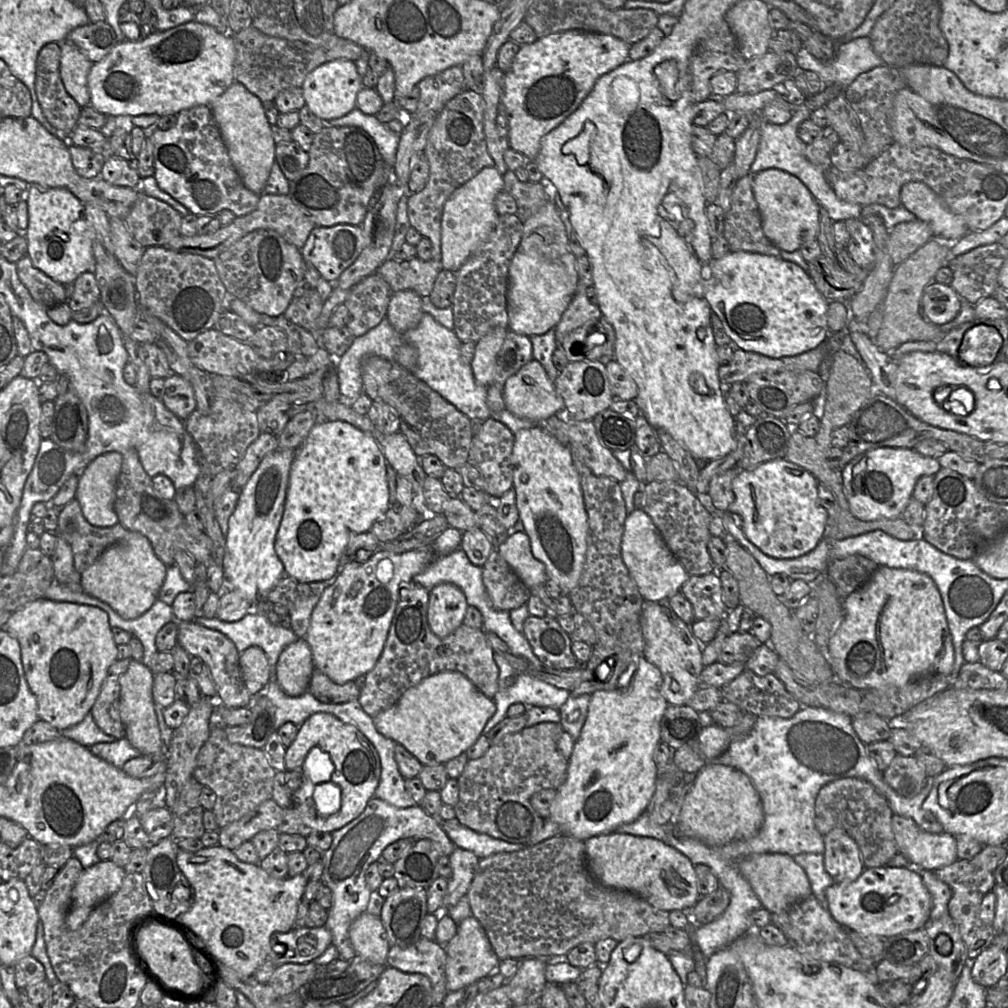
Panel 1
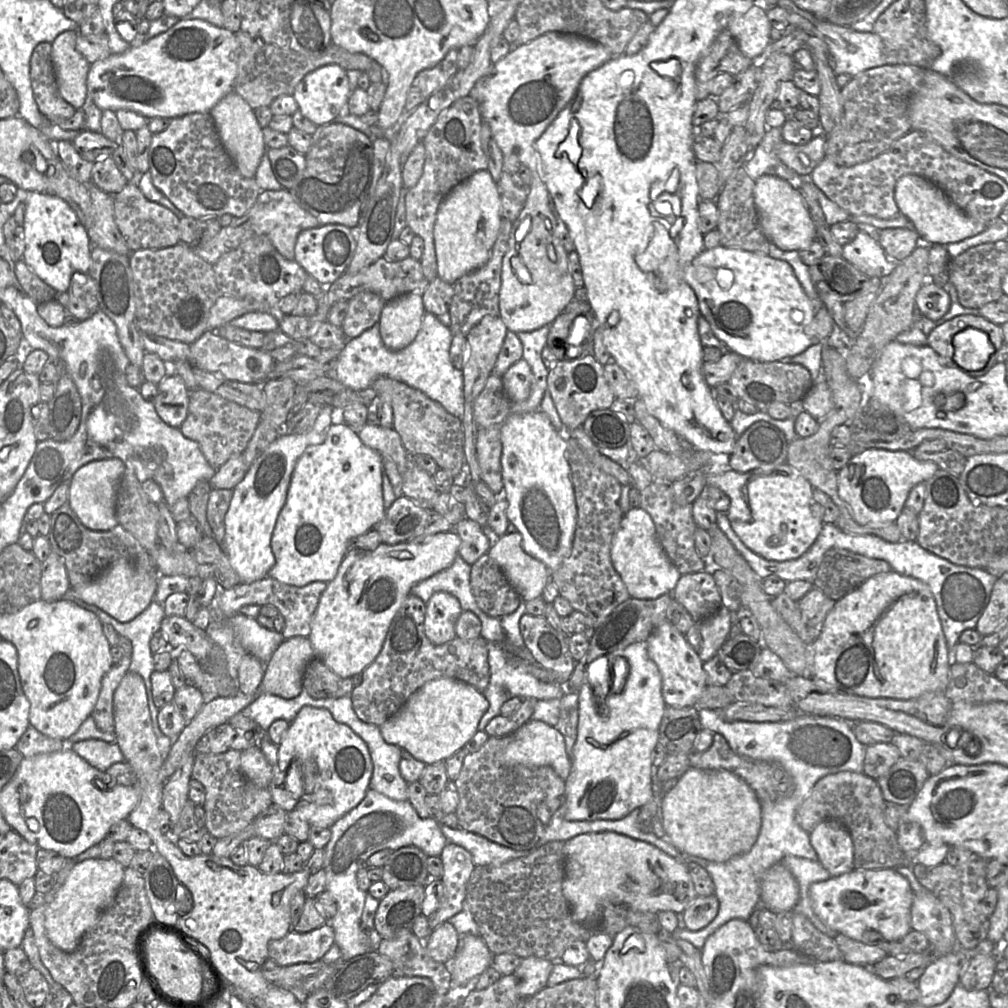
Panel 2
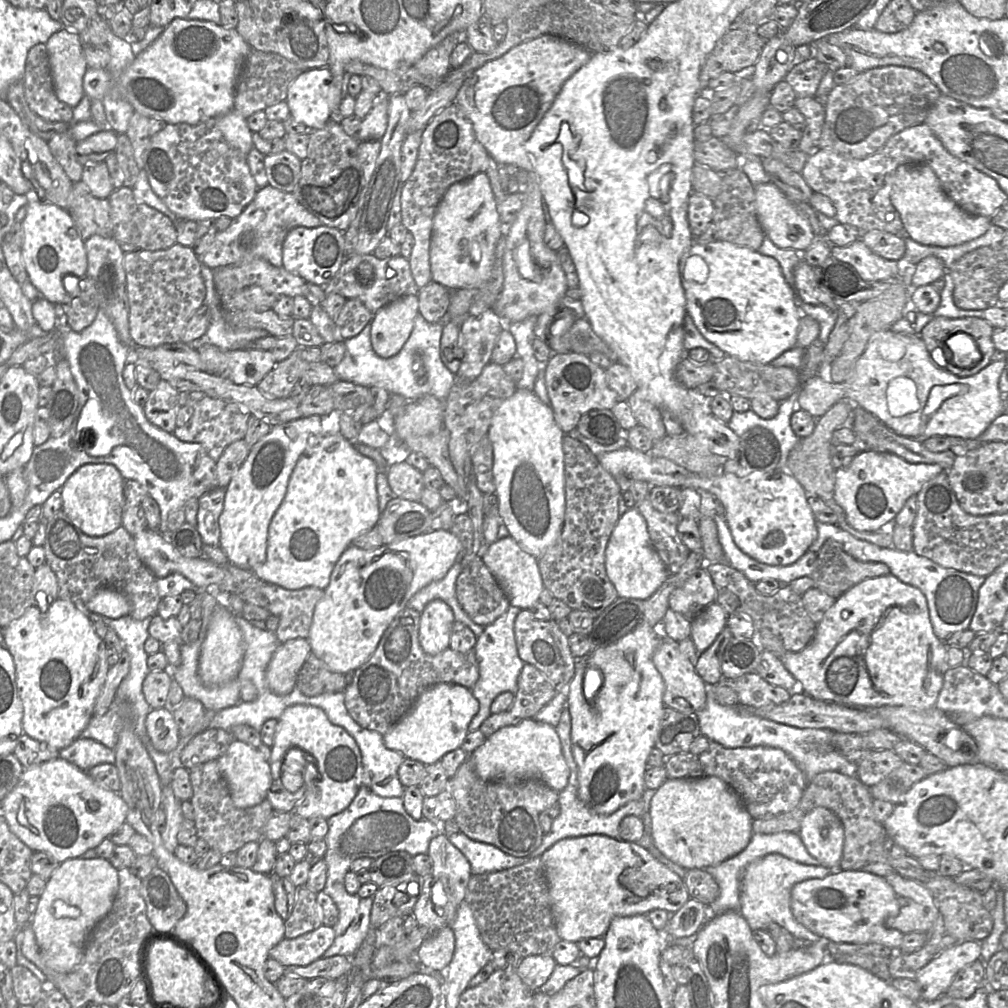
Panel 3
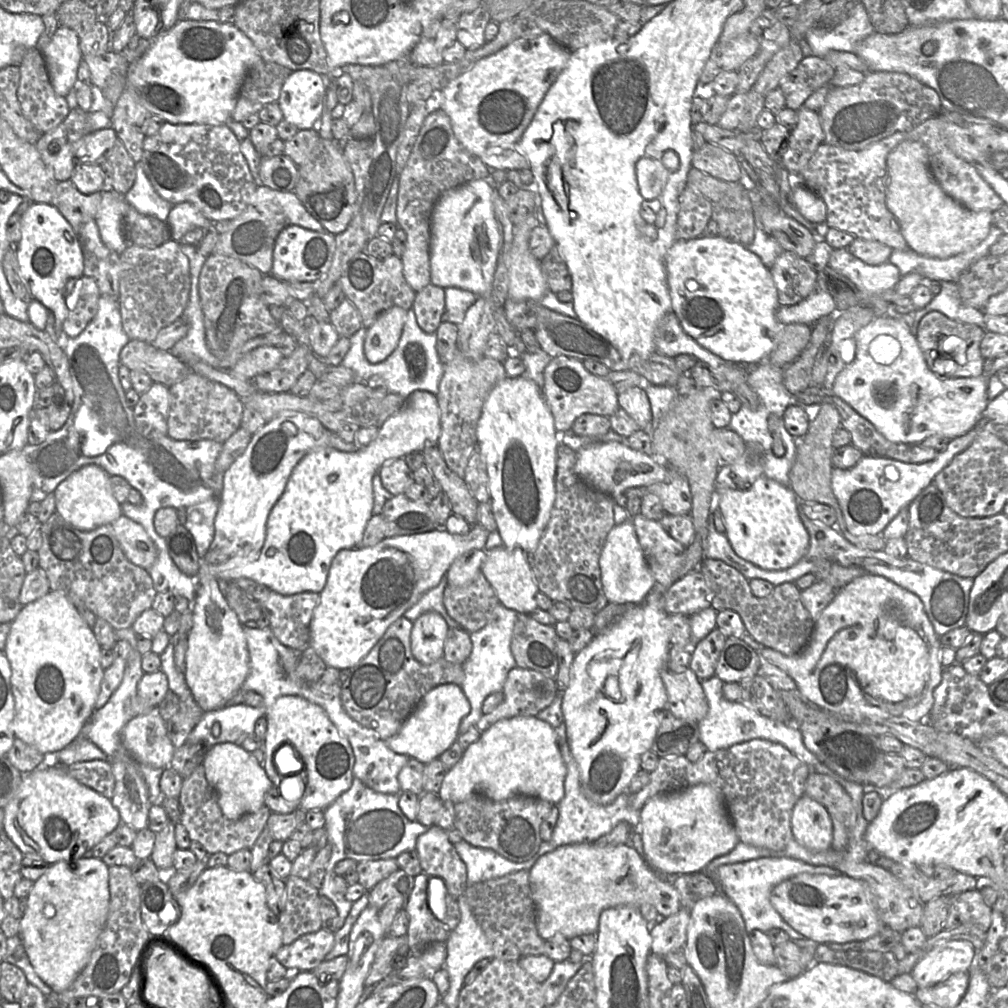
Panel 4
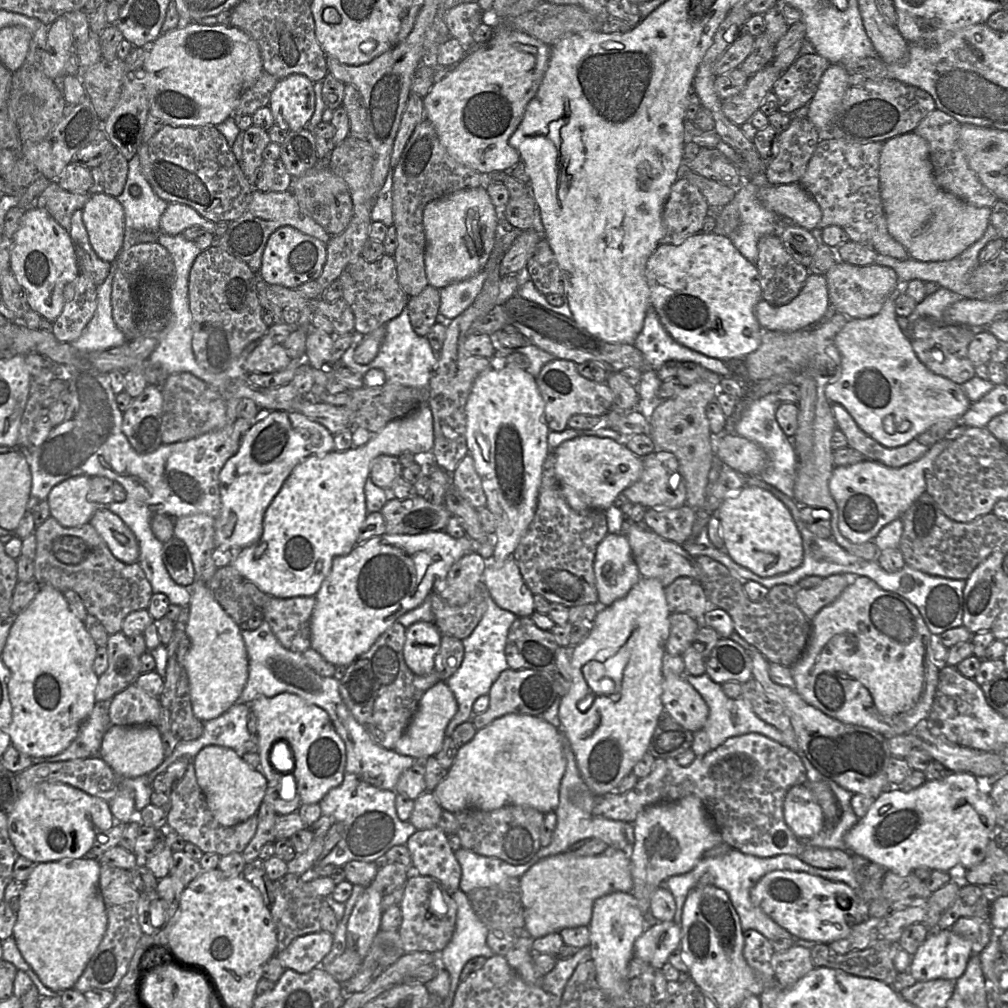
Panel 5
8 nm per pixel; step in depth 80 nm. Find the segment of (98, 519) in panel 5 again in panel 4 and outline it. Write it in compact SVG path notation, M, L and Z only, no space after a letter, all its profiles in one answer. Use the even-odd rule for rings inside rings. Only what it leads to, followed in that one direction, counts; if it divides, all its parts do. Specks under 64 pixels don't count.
M121 515L111 527L128 560L149 569L157 557L157 548L143 526Z

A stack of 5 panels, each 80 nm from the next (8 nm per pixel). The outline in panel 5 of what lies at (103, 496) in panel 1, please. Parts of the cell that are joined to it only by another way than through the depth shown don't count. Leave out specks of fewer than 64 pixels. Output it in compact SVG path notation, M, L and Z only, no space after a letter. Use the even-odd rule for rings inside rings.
M86 475L73 476L54 486L46 499L50 508L50 516L65 527L79 527L89 523L96 510L100 506L105 506L88 500L89 488L90 477Z

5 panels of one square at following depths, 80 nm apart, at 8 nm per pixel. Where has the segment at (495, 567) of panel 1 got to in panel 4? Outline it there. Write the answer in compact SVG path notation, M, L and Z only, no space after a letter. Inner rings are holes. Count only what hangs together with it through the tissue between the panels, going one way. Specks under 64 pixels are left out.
M480 570L464 586L447 586L443 604L449 615L468 633L482 629L500 600Z

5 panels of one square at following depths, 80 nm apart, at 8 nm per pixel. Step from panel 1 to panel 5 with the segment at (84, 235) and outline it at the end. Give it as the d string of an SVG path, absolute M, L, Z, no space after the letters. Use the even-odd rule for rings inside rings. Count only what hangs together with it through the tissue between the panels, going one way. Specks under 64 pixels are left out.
M37 206L30 209L24 214L13 238L10 270L24 288L30 309L54 323L66 302L67 285L73 285L80 273L69 231L46 210Z

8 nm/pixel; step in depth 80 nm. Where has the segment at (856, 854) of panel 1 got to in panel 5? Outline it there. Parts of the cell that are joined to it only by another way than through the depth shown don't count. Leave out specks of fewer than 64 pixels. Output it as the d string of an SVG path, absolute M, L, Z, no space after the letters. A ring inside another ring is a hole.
M806 785L793 786L783 802L784 819L799 839L811 838L826 828L821 806Z

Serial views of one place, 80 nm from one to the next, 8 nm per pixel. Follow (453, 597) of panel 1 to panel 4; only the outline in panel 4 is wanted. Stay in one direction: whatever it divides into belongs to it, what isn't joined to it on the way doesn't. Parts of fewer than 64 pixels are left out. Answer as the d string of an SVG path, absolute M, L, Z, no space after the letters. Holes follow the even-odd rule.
M428 611L413 621L411 652L415 659L429 665L443 656L449 625L441 614Z

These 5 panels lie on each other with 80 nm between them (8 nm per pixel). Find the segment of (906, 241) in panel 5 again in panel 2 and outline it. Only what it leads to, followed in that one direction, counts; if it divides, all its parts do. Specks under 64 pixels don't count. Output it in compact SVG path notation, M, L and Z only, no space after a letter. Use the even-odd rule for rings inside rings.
M918 175L902 176L895 185L894 198L899 211L910 220L921 242L928 245L959 242L983 232L987 227L961 211L936 184Z

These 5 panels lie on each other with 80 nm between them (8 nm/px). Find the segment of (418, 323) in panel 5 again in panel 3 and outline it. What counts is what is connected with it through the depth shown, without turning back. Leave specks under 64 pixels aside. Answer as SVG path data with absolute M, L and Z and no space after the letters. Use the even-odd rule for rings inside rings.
M433 281L420 289L418 292L419 314L429 323L439 323L449 309L451 291Z

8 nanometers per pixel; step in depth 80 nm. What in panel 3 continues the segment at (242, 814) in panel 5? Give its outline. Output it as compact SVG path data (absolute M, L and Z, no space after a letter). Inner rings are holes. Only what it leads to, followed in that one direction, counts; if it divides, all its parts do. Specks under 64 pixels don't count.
M235 739L217 760L236 807L249 808L261 803L266 798L272 784L271 769L269 762L257 748Z

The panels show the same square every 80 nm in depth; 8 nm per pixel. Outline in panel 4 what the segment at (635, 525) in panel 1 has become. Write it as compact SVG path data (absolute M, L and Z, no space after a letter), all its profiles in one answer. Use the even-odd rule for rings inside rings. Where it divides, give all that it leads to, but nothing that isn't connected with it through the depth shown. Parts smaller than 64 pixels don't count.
M632 519L615 525L608 533L599 557L601 581L608 603L642 604L657 583L647 565Z

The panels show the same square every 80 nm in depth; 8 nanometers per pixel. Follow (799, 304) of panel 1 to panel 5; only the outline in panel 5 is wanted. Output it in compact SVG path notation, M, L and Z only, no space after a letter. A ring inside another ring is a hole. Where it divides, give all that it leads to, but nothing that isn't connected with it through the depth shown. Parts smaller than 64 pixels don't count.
M699 232L687 237L679 244L660 244L647 261L645 277L650 290L650 309L657 313L661 324L677 342L706 356L718 358L723 361L743 359L760 346L765 330L755 315L755 307L762 300L759 271L754 263L750 262L739 252L728 237L715 233Z

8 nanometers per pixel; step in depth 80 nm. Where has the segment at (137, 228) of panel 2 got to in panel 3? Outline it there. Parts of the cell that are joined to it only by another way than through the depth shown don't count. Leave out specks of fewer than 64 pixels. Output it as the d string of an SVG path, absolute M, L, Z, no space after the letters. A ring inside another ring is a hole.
M122 186L115 189L108 200L112 221L112 238L117 241L124 253L138 250L161 250L177 243L175 223L162 212L137 202L132 188Z

